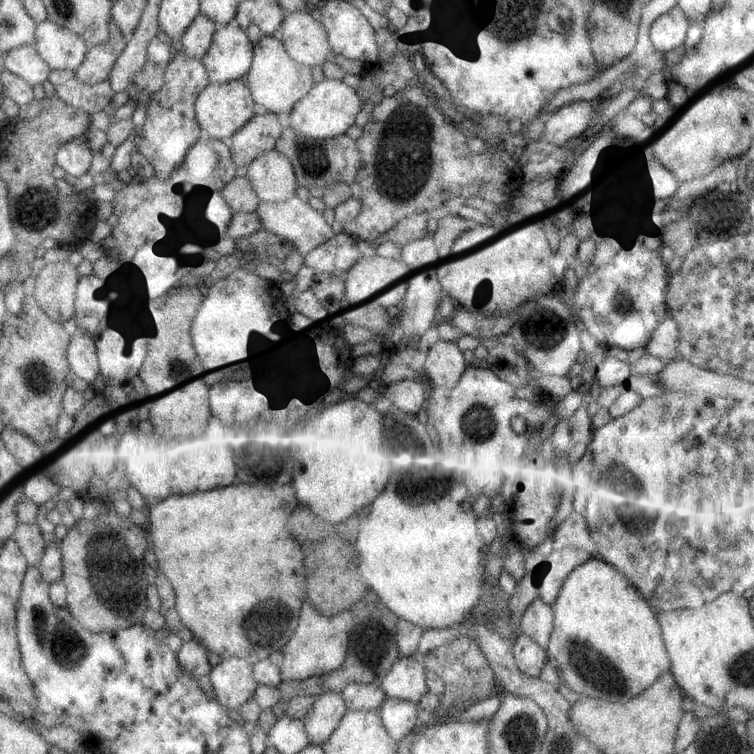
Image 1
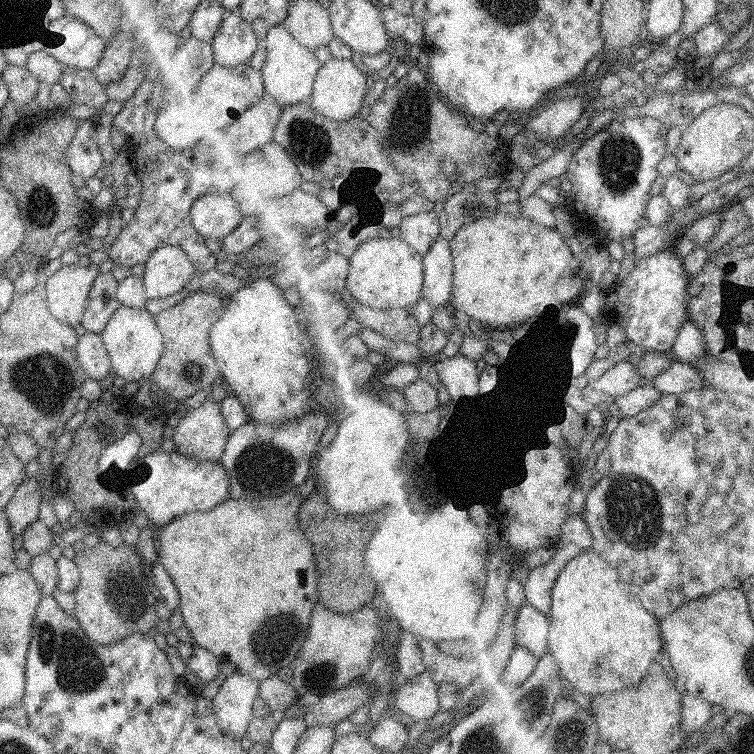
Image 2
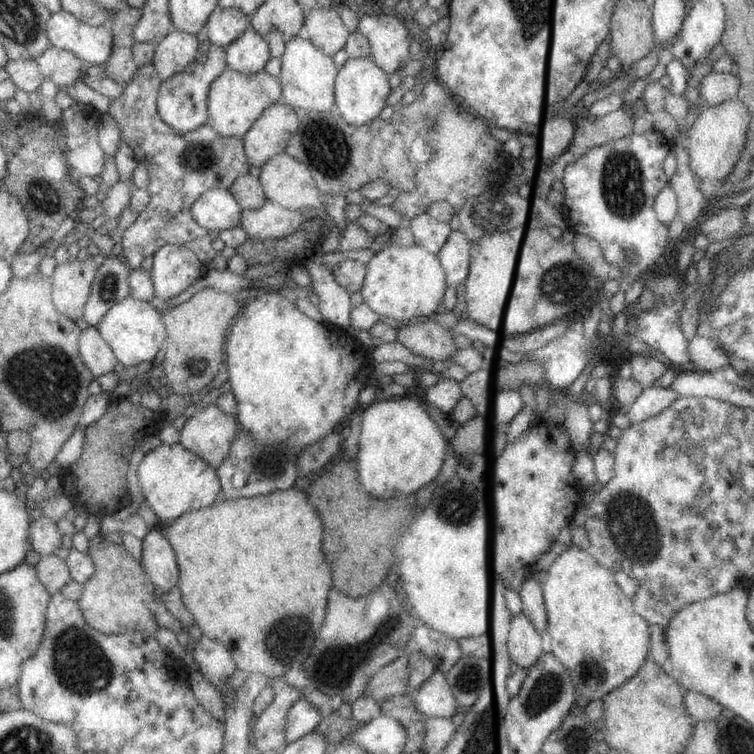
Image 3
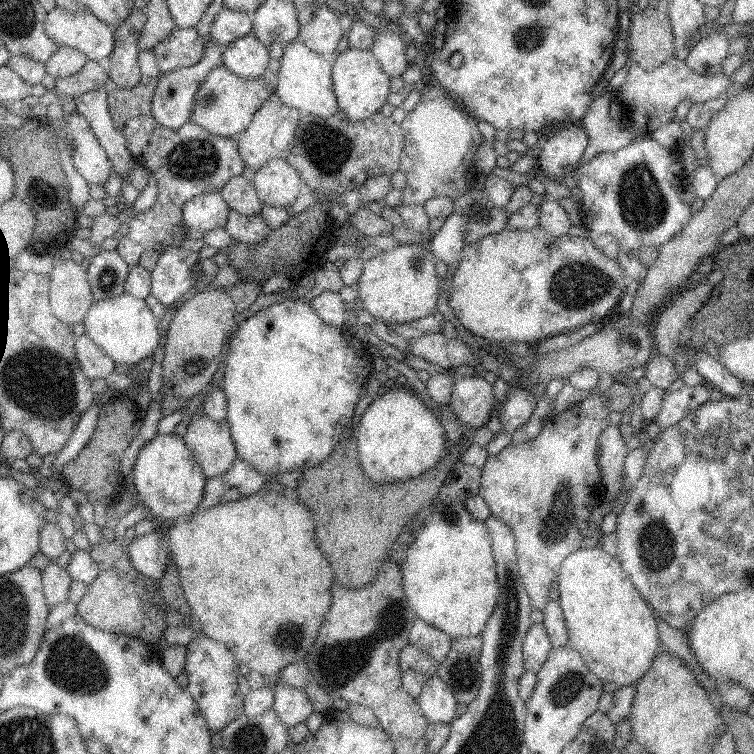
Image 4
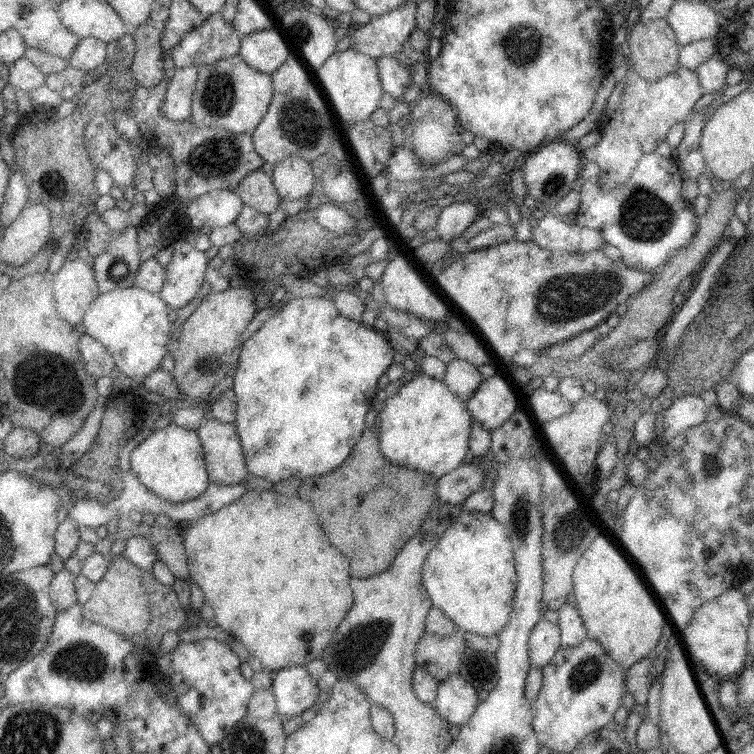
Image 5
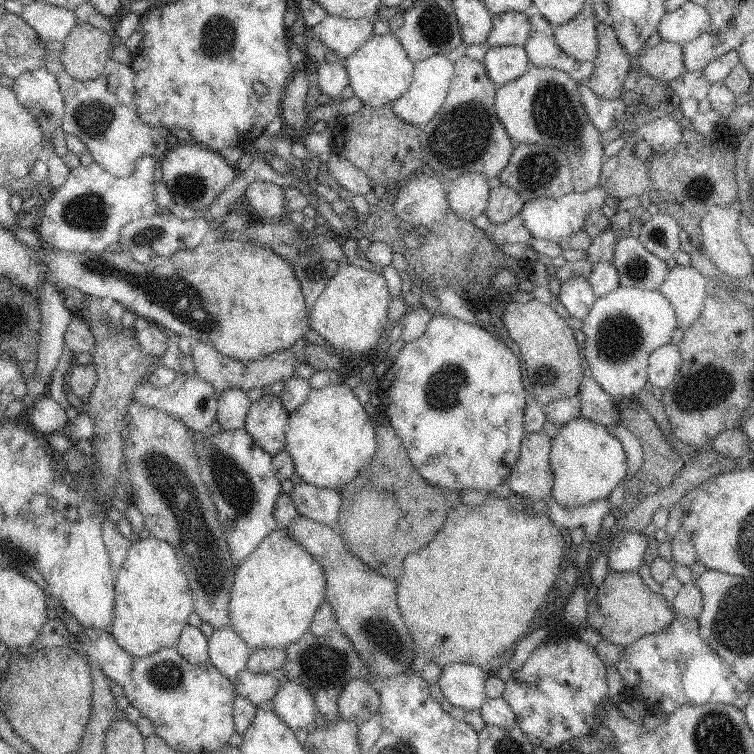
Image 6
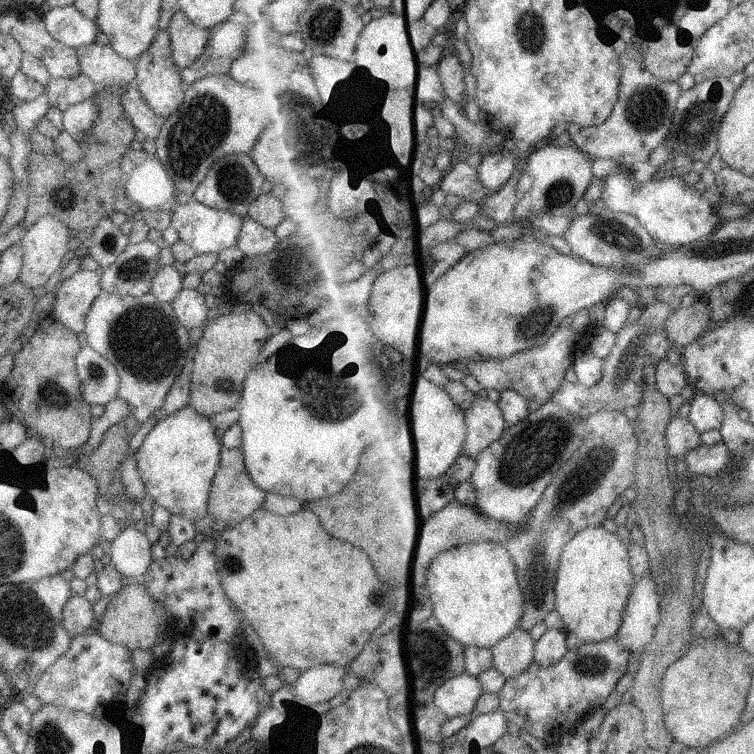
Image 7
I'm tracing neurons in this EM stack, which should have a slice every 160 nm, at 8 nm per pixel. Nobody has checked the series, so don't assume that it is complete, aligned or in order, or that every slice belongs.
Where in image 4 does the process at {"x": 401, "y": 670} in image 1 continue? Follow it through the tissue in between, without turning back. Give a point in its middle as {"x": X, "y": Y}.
{"x": 436, "y": 700}

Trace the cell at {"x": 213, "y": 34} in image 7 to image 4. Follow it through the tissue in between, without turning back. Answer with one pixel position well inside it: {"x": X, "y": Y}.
{"x": 184, "y": 47}

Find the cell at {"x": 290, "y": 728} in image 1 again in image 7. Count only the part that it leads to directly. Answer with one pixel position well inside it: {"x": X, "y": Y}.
{"x": 319, "y": 684}

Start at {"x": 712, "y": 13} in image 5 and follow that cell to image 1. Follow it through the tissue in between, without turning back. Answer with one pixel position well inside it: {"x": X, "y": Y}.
{"x": 667, "y": 32}

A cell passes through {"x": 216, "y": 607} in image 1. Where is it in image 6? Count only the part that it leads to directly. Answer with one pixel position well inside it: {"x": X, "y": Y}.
{"x": 469, "y": 595}

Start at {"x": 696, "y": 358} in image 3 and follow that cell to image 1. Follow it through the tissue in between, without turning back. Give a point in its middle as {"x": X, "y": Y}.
{"x": 663, "y": 344}

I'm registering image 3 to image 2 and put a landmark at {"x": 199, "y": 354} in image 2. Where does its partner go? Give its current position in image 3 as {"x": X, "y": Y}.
{"x": 202, "y": 347}

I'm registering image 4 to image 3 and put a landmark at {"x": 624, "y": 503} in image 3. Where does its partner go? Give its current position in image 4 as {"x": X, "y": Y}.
{"x": 638, "y": 504}

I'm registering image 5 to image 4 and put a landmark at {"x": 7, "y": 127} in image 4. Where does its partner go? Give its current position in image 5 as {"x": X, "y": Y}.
{"x": 16, "y": 121}

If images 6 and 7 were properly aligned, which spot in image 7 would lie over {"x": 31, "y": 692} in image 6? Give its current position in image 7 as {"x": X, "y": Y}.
{"x": 714, "y": 685}

